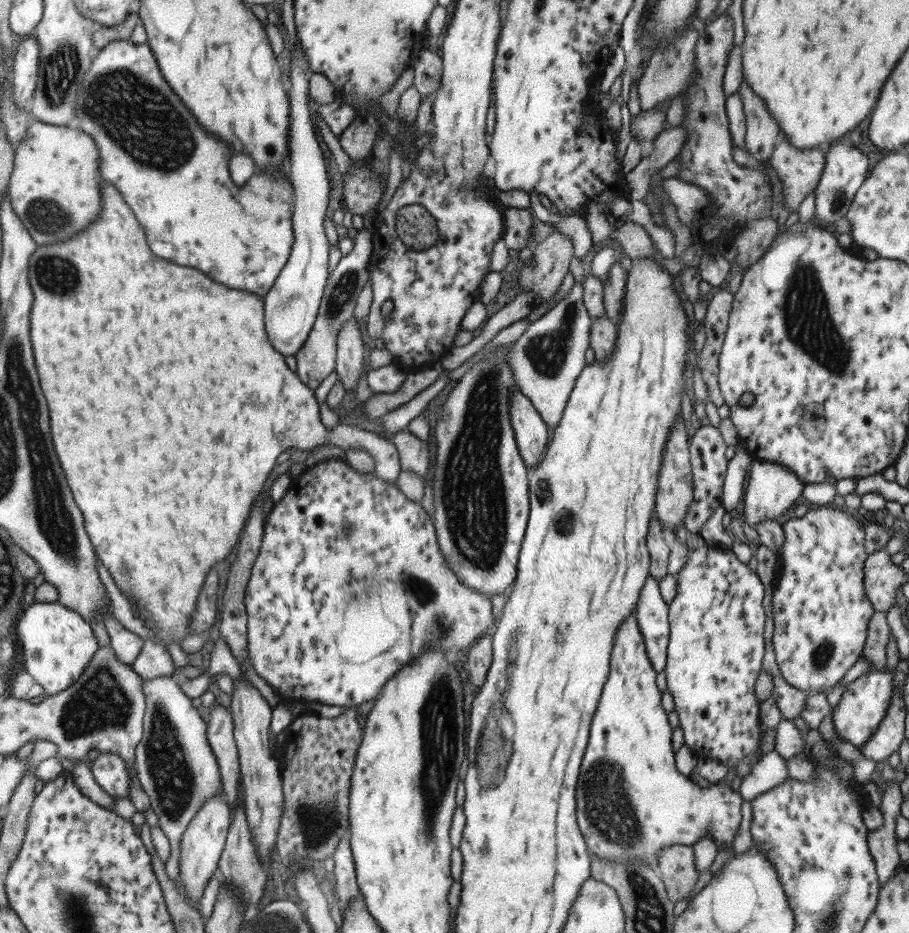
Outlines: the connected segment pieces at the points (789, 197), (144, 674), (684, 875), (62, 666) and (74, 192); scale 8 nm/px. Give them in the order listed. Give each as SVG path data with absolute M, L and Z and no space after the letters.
M786 138L774 146L768 162L781 182L783 201L787 208L796 211L799 203L813 191L823 171L825 149L795 148Z
M151 640L143 641L143 647L130 668L140 679L172 676L175 670L174 662L163 644Z
M682 844L663 847L658 852L655 871L664 884L667 898L673 903L683 900L697 882L692 847Z
M57 601L33 602L22 610L13 627L13 638L19 645L24 672L42 686L45 696L53 696L76 682L98 650L89 623Z
M33 119L14 148L8 179L10 205L36 245L61 242L97 218L101 180L98 152L88 134L76 125L57 126Z

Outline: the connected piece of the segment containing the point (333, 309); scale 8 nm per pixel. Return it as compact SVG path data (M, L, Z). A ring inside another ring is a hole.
M362 228L355 236L351 251L339 259L335 269L328 275L312 329L294 354L295 372L303 384L317 388L321 380L334 370L336 336L343 323L352 316L360 290L368 281L373 250L372 234Z

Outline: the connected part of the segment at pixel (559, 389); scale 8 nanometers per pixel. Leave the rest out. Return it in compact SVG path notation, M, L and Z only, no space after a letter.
M574 282L564 298L528 324L506 354L516 386L531 401L550 431L560 419L576 376L586 365L583 354L588 347L592 322L582 304L582 295L582 282Z

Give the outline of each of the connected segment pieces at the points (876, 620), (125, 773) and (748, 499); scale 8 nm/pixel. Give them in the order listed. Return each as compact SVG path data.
M873 611L867 625L867 638L863 643L862 656L881 672L886 669L885 648L889 640L889 632L886 613Z
M99 752L91 761L89 772L95 784L99 785L110 797L121 798L127 796L129 786L129 771L123 760L112 752Z
M752 460L748 467L747 486L743 491L743 516L749 526L755 526L764 520L779 518L787 512L802 496L804 483L784 466L775 462Z

